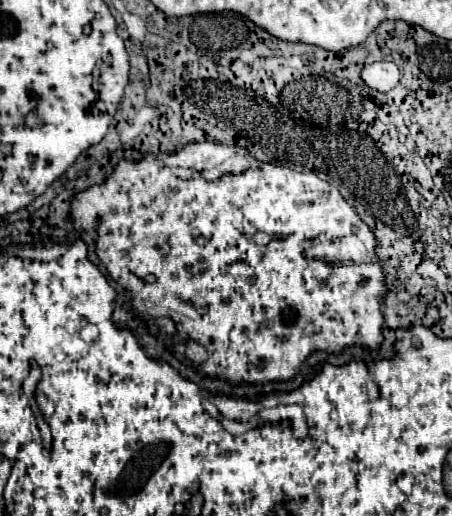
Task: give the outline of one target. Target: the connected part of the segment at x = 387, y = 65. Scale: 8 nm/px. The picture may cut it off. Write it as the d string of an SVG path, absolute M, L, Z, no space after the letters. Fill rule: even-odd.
M378 61L361 71L361 78L372 89L386 93L400 82L400 70L393 61Z

